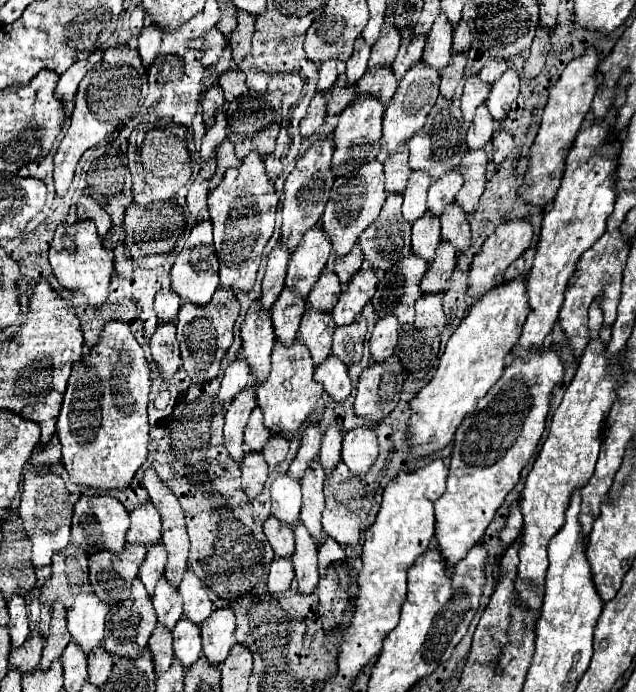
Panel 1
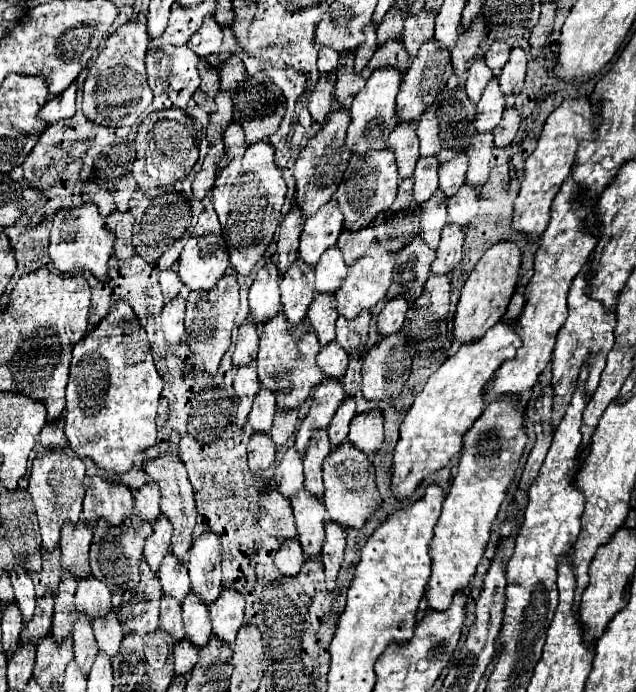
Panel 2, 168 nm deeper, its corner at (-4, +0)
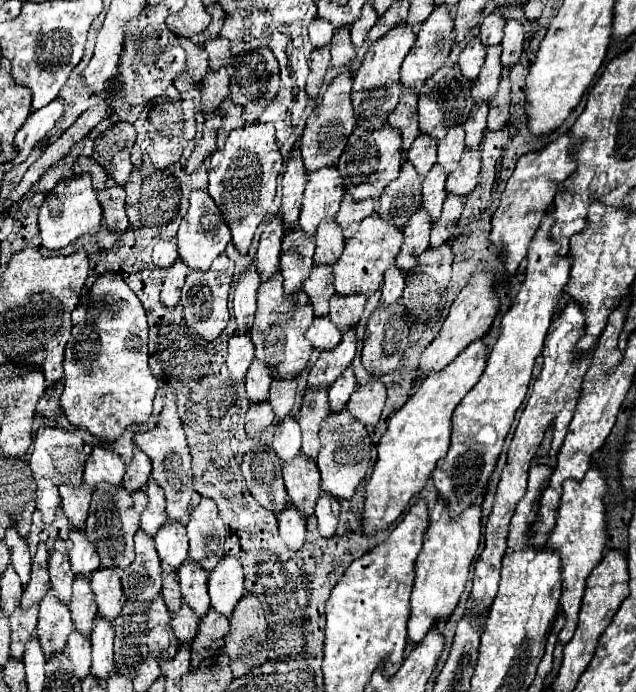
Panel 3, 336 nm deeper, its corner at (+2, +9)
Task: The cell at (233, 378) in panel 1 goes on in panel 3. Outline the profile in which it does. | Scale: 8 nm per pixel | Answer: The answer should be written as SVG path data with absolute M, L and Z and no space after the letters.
M250 264L234 292L234 318L236 318L238 334L250 334L250 330L252 330L258 286L260 286L258 272L254 270L254 264Z

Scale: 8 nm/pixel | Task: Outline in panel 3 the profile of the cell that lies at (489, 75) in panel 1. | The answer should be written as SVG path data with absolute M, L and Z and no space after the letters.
M490 14L488 18L484 18L484 22L480 24L480 40L482 40L482 44L486 48L496 46L496 44L502 42L502 36L504 36L502 28L504 28L504 24L506 22L498 14Z

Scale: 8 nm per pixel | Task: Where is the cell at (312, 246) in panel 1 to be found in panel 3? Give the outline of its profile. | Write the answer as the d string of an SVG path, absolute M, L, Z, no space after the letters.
M334 166L318 170L318 174L310 174L298 220L300 230L308 238L312 238L322 220L334 220L342 196L344 196L344 182Z

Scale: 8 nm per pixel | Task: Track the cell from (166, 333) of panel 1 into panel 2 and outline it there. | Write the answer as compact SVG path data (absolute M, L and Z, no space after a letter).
M186 293L176 295L176 299L170 299L162 309L162 331L166 333L166 339L176 347L184 333L184 309L186 309Z

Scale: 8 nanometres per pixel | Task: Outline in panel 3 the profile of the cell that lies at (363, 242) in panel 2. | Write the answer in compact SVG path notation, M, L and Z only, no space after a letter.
M344 194L342 202L340 202L340 210L336 214L336 224L342 228L344 238L352 238L358 232L358 226L362 222L362 218L370 216L376 210L374 200L366 200L360 204L354 204L350 194Z

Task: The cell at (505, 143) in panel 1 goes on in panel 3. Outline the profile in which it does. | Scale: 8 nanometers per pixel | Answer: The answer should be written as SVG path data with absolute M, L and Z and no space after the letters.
M500 84L494 100L490 100L490 114L488 114L488 130L496 132L502 130L510 120L510 90L506 84Z

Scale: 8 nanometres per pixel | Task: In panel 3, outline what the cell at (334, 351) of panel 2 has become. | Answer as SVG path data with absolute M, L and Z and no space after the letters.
M314 318L314 324L310 330L306 330L306 338L312 342L312 346L320 352L324 350L334 350L334 346L340 344L340 332L338 328L330 322L330 318Z

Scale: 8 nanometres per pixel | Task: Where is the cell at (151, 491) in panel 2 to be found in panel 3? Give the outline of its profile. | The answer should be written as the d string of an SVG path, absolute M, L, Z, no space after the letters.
M136 450L134 458L130 460L128 468L126 468L126 474L124 474L124 486L126 490L132 494L132 492L138 492L138 490L146 490L146 482L152 474L152 464L150 464L150 458L146 454L142 454L140 450Z

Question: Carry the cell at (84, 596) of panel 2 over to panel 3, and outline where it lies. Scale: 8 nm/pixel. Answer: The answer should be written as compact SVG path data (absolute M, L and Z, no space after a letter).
M70 530L70 540L72 540L72 550L70 550L70 564L72 572L80 578L90 580L90 576L100 568L98 554L94 546L90 546L86 534L82 530Z

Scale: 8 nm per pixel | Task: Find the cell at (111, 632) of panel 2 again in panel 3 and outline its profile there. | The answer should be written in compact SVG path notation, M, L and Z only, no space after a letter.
M100 568L94 572L94 578L90 578L90 584L94 590L94 602L98 606L98 614L106 622L114 622L120 614L120 598L122 598L118 572L110 568Z

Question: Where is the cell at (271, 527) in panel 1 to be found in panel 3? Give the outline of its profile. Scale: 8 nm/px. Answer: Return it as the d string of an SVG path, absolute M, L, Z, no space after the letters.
M264 446L248 450L242 462L242 474L246 478L250 494L256 502L274 512L276 516L286 508L286 488L282 482L282 462Z

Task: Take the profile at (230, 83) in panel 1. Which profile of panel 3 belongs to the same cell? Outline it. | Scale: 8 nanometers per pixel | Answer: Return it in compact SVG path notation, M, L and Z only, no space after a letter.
M222 36L208 40L204 44L206 52L208 52L208 62L210 62L210 70L218 70L222 66L230 66L232 64L232 54L230 54L230 42Z

